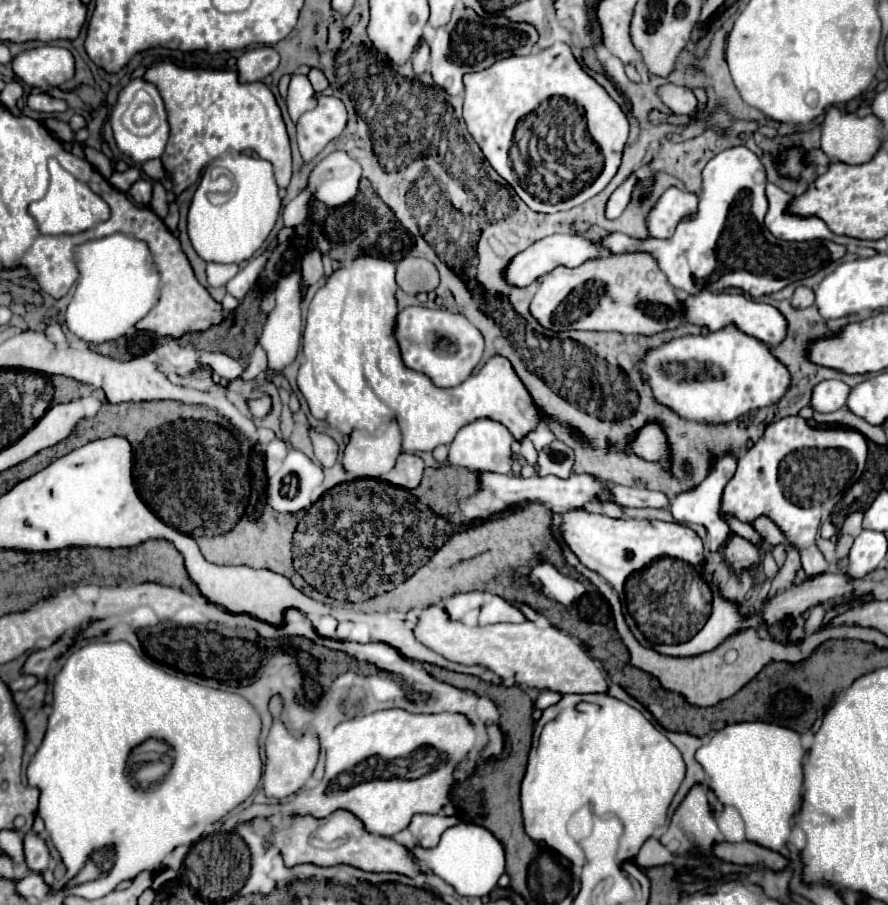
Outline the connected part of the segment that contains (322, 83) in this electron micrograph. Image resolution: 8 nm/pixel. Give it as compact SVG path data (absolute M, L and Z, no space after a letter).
M311 69L307 77L309 77L309 81L311 81L311 85L313 85L313 89L315 89L315 91L323 91L323 89L327 89L327 87L329 87L329 83L327 83L325 75L323 75L319 69Z

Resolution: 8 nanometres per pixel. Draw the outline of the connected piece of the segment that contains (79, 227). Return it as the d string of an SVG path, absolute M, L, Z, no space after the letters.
M49 159L49 175L51 175L51 183L49 183L47 195L29 205L29 213L33 215L33 219L37 221L37 225L43 233L75 235L81 231L89 231L89 229L97 227L97 223L103 223L105 219L109 219L109 205L97 193L89 191L89 187L85 187L85 183L81 183L79 179L69 175L55 159Z

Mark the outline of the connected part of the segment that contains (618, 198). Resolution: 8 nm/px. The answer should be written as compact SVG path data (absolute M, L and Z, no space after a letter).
M631 175L621 187L617 187L611 193L611 197L609 197L607 205L605 205L605 217L607 219L617 219L623 213L623 209L629 205L629 201L631 201L631 189L633 189L635 181L637 181L637 177Z

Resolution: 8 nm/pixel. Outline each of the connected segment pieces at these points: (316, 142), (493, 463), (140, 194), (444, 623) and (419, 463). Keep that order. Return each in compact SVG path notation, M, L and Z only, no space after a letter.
M321 95L317 107L303 113L297 123L297 143L305 163L313 161L327 143L337 139L347 125L347 111L341 99Z
M477 419L477 421L465 425L457 433L457 437L451 441L449 465L491 471L491 473L509 473L511 465L513 465L511 443L513 443L513 435L509 435L507 427L501 427L501 423L497 423L493 419Z
M139 179L131 185L129 189L129 195L133 197L135 203L143 203L143 205L149 205L149 199L151 199L151 183L145 181L145 179Z
M429 607L419 615L415 627L417 639L435 653L461 665L481 665L501 679L511 679L523 687L549 689L557 693L603 693L607 691L607 675L601 665L591 659L585 645L553 625L497 623L485 627L467 627L451 621L441 607Z
M401 453L397 459L397 465L389 471L387 481L403 489L415 489L421 483L423 469L425 469L425 463L421 457L413 453Z

